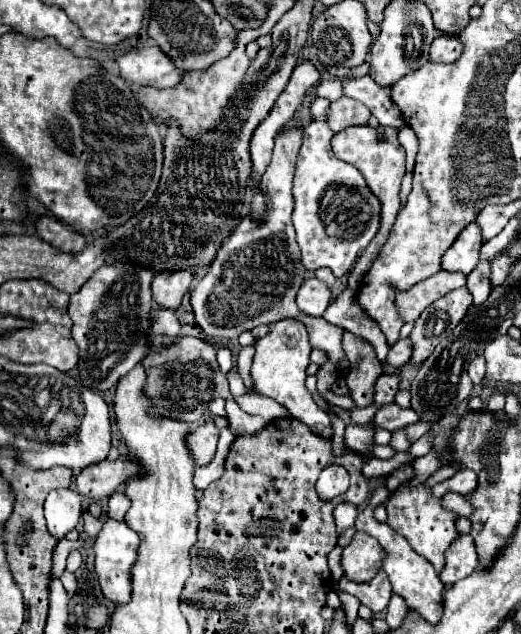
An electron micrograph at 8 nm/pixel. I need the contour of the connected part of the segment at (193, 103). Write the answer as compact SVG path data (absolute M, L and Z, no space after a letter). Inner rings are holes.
M260 27L258 29L246 29L238 33L236 39L236 49L234 53L230 53L230 57L216 61L214 65L210 65L204 71L186 71L184 79L172 87L172 89L154 89L154 87L142 87L138 93L138 101L150 111L152 117L158 117L162 123L166 123L168 119L178 119L180 121L180 131L184 135L200 135L202 131L212 129L216 123L220 123L222 115L224 115L224 105L228 101L232 101L234 93L240 89L242 85L242 75L246 73L246 53L244 47L248 41L258 39L262 35Z

